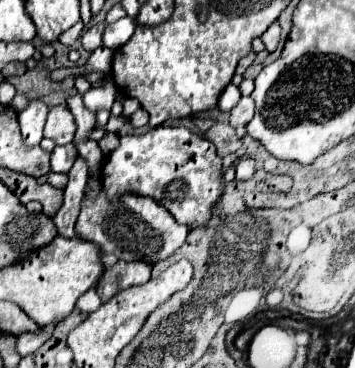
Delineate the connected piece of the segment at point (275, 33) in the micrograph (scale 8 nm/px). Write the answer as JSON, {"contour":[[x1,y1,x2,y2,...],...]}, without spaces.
{"contour":[[273,22,273,24,267,28,267,32,261,36,261,40,263,40,263,44,265,44,265,48,267,48,269,52,273,52,273,50,277,48,277,44,279,44,279,34,281,34,281,28,279,28,277,22]]}

